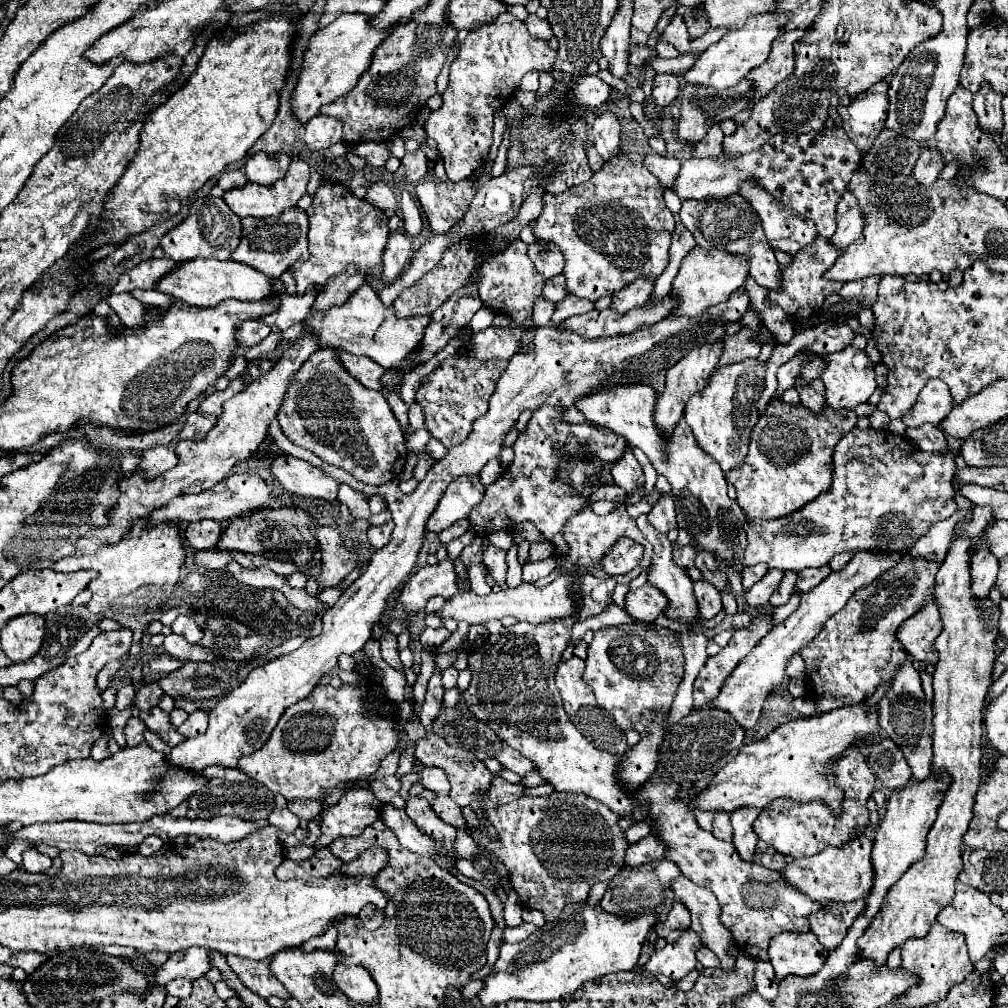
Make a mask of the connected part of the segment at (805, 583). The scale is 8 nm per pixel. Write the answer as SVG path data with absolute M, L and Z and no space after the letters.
M825 564L821 568L805 568L797 574L797 588L801 592L809 592L811 588L815 588L823 578L827 578L831 572L831 568Z

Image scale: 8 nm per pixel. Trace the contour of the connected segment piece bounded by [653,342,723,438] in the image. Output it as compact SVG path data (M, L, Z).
M723 342L693 348L685 358L681 358L675 366L669 368L669 372L665 376L665 388L663 388L663 392L657 394L657 404L653 408L653 424L661 432L661 436L665 436L665 438L673 436L675 424L681 420L687 400L693 394L701 392L709 384L709 376L717 370L717 360L721 356L721 350L723 350Z

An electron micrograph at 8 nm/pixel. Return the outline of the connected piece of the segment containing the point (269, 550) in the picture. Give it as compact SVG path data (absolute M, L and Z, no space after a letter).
M263 508L261 512L249 512L245 516L237 516L227 522L223 528L221 540L217 544L217 550L237 550L237 552L251 552L251 554L261 554L269 560L285 560L297 564L305 574L307 574L307 586L305 590L315 596L319 590L319 584L313 580L317 572L321 572L321 566L311 568L311 548L317 548L317 538L309 532L309 526L315 524L311 516L307 516L301 508L297 510L285 510L285 508Z

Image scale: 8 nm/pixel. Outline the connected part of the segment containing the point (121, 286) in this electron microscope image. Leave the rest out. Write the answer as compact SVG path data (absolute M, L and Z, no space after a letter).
M151 258L145 260L143 264L135 266L133 270L125 272L119 282L115 284L113 292L133 292L137 288L141 290L153 290L157 286L157 280L165 274L169 274L169 270L173 270L177 264L169 258Z

